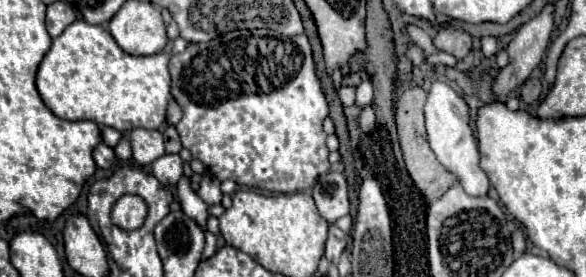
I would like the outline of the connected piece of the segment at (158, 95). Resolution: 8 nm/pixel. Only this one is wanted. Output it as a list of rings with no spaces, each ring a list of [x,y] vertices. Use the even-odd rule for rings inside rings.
[[[84,20],[72,22],[58,38],[52,40],[50,50],[36,72],[36,88],[44,104],[62,120],[92,120],[100,126],[116,128],[126,134],[134,128],[154,130],[166,120],[166,106],[170,102],[170,74],[168,74],[170,46],[154,56],[126,54],[104,26],[94,26]]]

